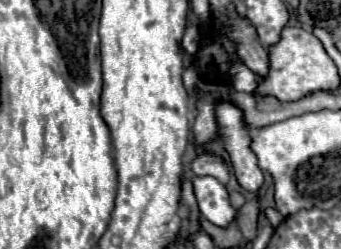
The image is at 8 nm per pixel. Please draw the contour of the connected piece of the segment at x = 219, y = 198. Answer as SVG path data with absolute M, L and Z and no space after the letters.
M193 177L193 189L199 211L209 223L227 229L237 219L237 209L231 205L227 189L215 177Z

